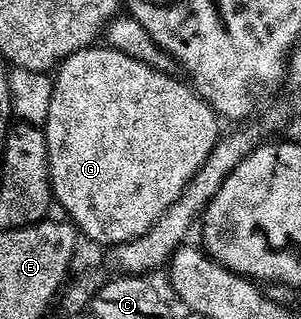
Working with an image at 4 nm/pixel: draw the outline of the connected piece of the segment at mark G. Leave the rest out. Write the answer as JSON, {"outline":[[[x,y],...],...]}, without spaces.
{"outline":[[[106,44],[89,45],[83,50],[73,52],[58,63],[51,84],[47,121],[41,127],[41,137],[45,143],[45,178],[46,181],[51,181],[51,190],[55,193],[60,208],[68,214],[64,215],[70,219],[76,231],[86,241],[98,244],[106,244],[105,242],[118,244],[145,233],[165,209],[179,200],[178,196],[183,190],[183,185],[187,186],[192,181],[196,171],[206,161],[215,143],[219,141],[221,137],[219,125],[221,125],[221,122],[215,111],[195,93],[186,81],[183,81],[184,83],[178,82],[177,79],[170,78],[171,76],[170,73],[155,70],[141,60],[133,60],[133,56],[125,56],[125,52],[114,50],[112,46]]]}

